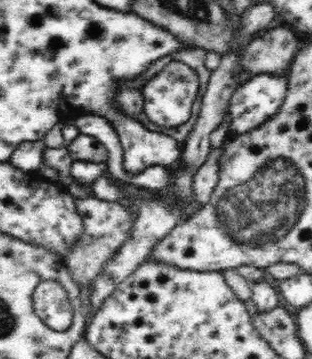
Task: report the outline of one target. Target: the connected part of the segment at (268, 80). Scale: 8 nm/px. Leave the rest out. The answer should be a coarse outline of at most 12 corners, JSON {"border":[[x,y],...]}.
{"border":[[252,75],[232,95],[228,130],[242,134],[278,112],[285,75]]}

